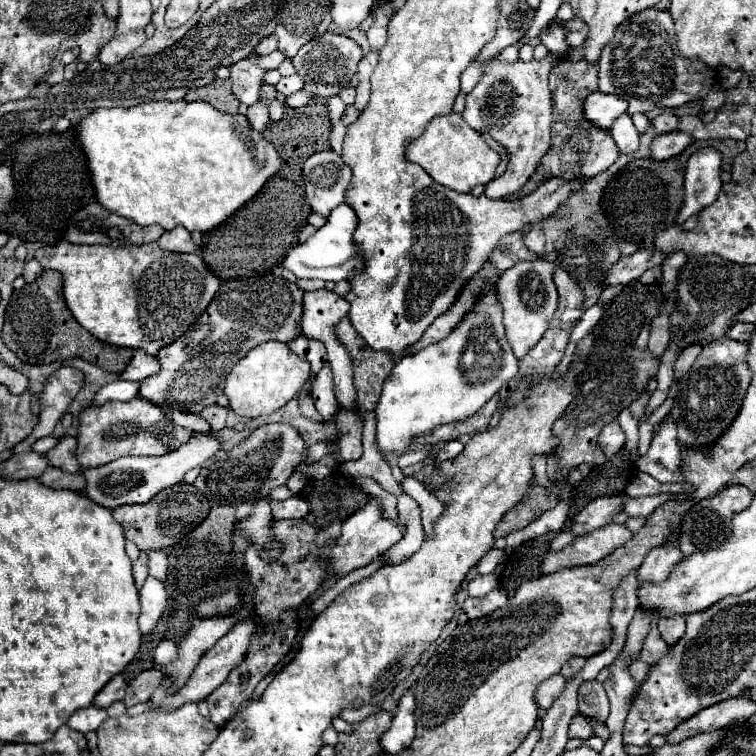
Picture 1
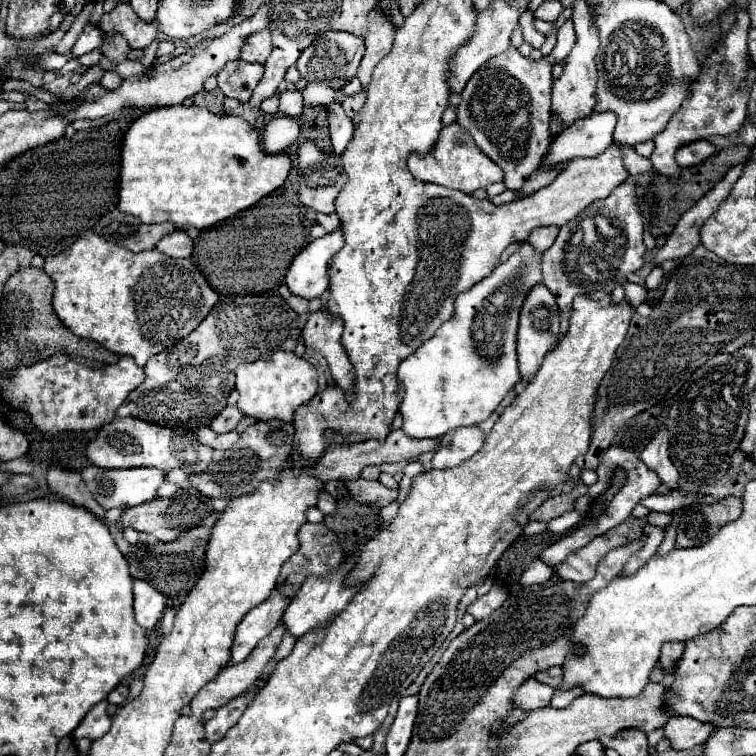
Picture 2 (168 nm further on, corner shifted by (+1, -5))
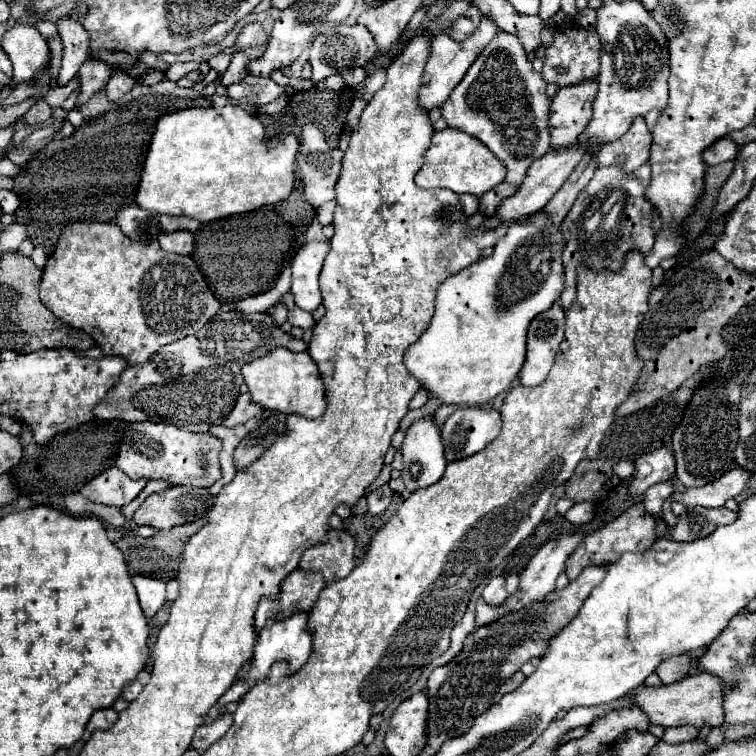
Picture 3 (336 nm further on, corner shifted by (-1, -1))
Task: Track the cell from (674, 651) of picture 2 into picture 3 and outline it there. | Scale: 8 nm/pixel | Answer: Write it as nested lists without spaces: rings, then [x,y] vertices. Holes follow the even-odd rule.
[[[676,655],[676,657],[660,663],[656,673],[664,685],[672,685],[672,683],[684,679],[684,675],[688,675],[690,665],[692,665],[692,661],[688,655]]]

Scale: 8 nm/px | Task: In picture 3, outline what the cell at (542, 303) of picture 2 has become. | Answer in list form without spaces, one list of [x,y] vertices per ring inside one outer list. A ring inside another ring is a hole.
[[[556,303],[530,323],[526,363],[520,369],[518,377],[522,385],[532,387],[540,385],[546,379],[554,363],[558,345],[562,343],[562,335],[564,335],[564,309]]]

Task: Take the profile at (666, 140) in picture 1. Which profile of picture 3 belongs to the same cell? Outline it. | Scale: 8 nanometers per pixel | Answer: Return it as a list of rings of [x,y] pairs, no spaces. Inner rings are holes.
[[[722,137],[712,147],[708,147],[704,151],[704,163],[706,165],[718,165],[722,161],[734,161],[736,155],[738,155],[738,145],[732,139]]]

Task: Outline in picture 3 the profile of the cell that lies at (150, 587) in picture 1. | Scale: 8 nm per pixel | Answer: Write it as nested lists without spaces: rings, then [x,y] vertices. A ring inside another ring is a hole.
[[[134,575],[132,583],[134,583],[136,591],[138,591],[144,615],[148,619],[154,617],[156,611],[166,603],[164,581],[160,581],[160,579],[148,579],[148,577],[142,577],[142,575]]]

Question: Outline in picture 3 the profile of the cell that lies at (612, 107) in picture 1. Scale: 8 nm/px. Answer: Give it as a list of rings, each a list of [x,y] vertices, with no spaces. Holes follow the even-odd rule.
[[[572,145],[570,149],[562,149],[562,151],[554,149],[554,151],[546,153],[542,159],[536,159],[536,163],[532,163],[532,167],[528,169],[528,175],[526,175],[524,183],[518,187],[518,191],[512,197],[504,199],[504,203],[500,203],[496,207],[494,215],[484,221],[484,227],[492,229],[492,227],[498,227],[504,221],[516,221],[516,219],[520,219],[524,215],[538,213],[548,203],[548,199],[552,199],[552,195],[556,195],[556,191],[562,187],[562,183],[570,177],[572,169],[576,167],[576,163],[580,163],[580,159],[584,155],[584,149],[586,147]]]

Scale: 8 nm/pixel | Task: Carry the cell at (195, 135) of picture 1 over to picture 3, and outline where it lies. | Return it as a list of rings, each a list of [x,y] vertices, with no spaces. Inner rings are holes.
[[[226,105],[222,109],[220,107],[208,107],[208,109],[196,107],[196,109],[182,109],[182,111],[164,115],[156,123],[156,131],[153,134],[144,162],[140,185],[138,185],[138,191],[136,191],[136,203],[140,207],[144,207],[146,211],[152,211],[152,213],[166,213],[166,215],[176,215],[176,217],[186,215],[186,217],[198,219],[202,223],[208,223],[208,221],[214,221],[214,219],[224,219],[224,217],[230,217],[230,215],[250,213],[250,211],[256,211],[260,207],[264,207],[264,205],[276,205],[280,201],[286,201],[288,195],[292,193],[292,187],[294,187],[294,163],[296,163],[298,145],[300,145],[300,139],[294,133],[274,133],[274,135],[268,135],[264,125],[260,123],[260,119],[256,115],[246,113],[238,105]]]

